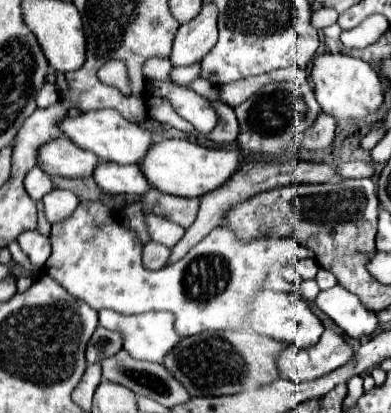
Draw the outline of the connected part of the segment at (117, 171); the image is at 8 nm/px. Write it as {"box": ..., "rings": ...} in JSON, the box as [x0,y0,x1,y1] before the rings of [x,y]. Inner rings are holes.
{"box":[94,163,150,195],"rings":[[[100,163],[94,181],[112,195],[146,195],[150,191],[150,183],[138,165]]]}

